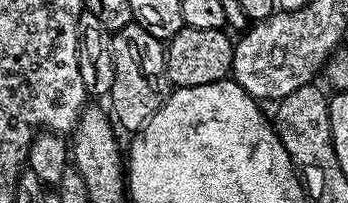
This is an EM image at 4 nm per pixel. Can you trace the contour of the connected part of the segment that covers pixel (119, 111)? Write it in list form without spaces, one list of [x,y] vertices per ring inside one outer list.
[[[130,23],[127,27],[116,30],[112,38],[111,55],[115,63],[115,83],[109,92],[111,102],[113,101],[111,113],[122,130],[125,128],[129,135],[137,135],[149,122],[151,115],[155,115],[155,111],[163,107],[171,89],[167,79],[165,45],[155,39],[155,35],[151,35],[148,27],[140,23]]]

